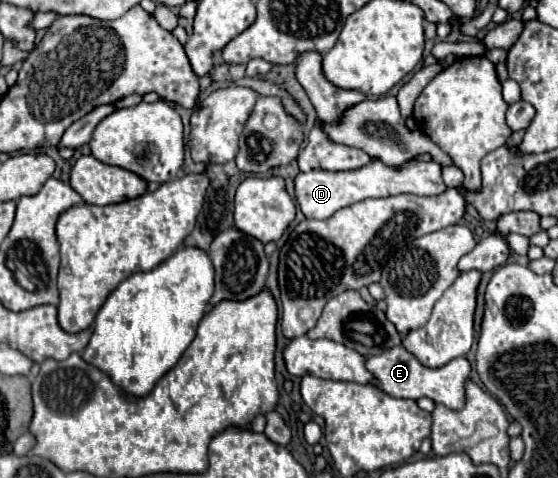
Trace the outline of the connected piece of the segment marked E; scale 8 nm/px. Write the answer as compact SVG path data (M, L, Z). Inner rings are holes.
M396 345L378 355L366 355L364 363L366 369L372 373L372 377L378 381L378 385L382 387L382 391L388 393L390 397L404 397L404 399L430 397L432 401L442 403L448 409L464 407L464 381L470 375L470 363L464 357L458 357L440 369L428 369L402 345Z

